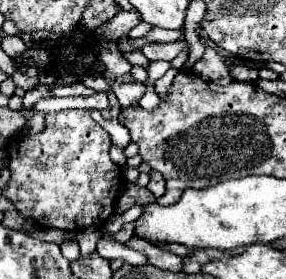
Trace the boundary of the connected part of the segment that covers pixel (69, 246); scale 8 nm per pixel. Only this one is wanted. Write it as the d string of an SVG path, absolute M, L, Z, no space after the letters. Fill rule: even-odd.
M70 238L70 240L64 240L62 244L60 244L60 248L62 248L62 254L72 262L72 260L78 260L78 256L80 256L80 250L78 250L78 242L76 242L76 238Z

